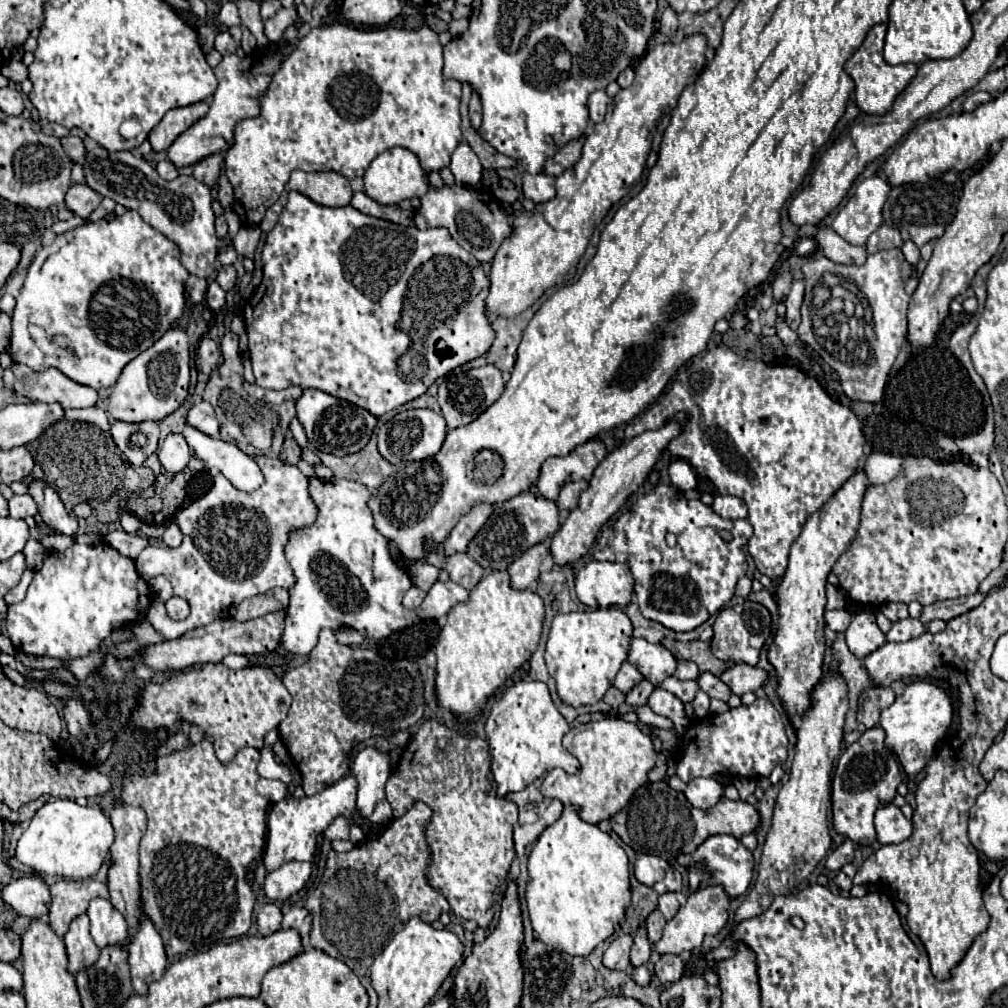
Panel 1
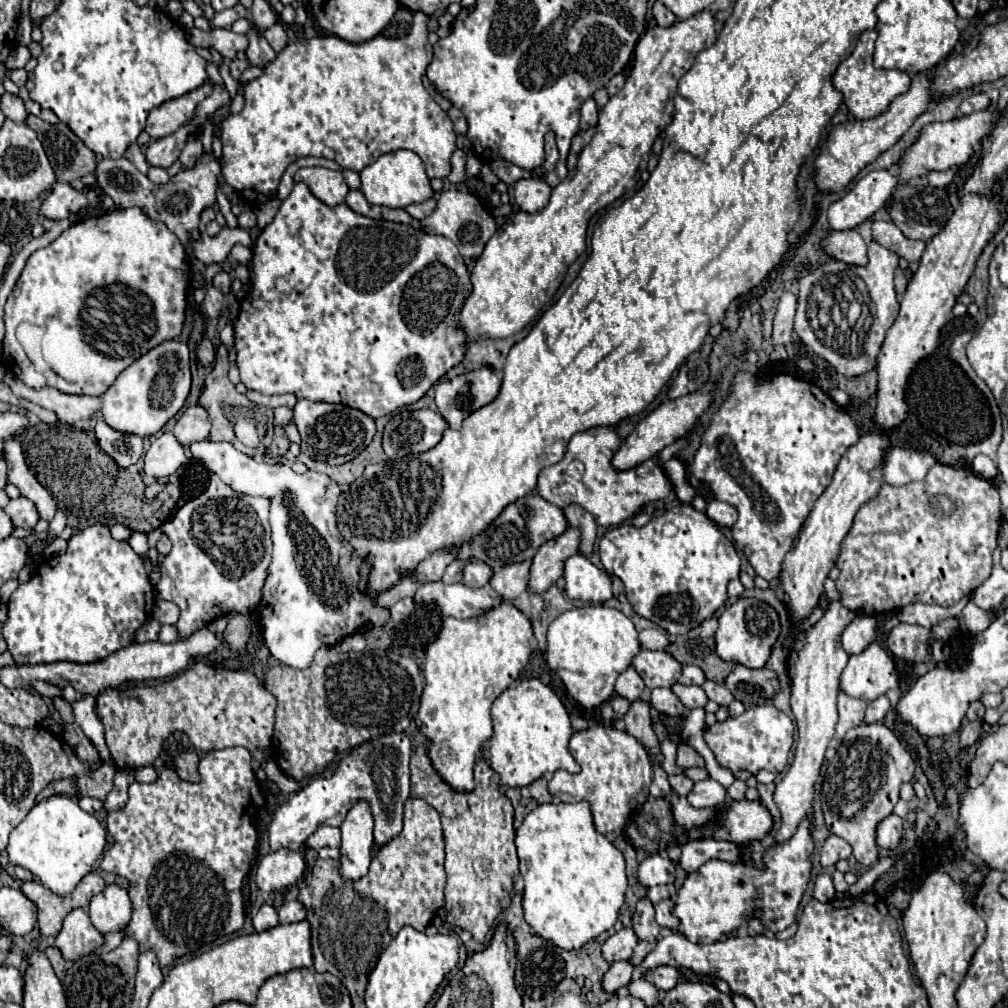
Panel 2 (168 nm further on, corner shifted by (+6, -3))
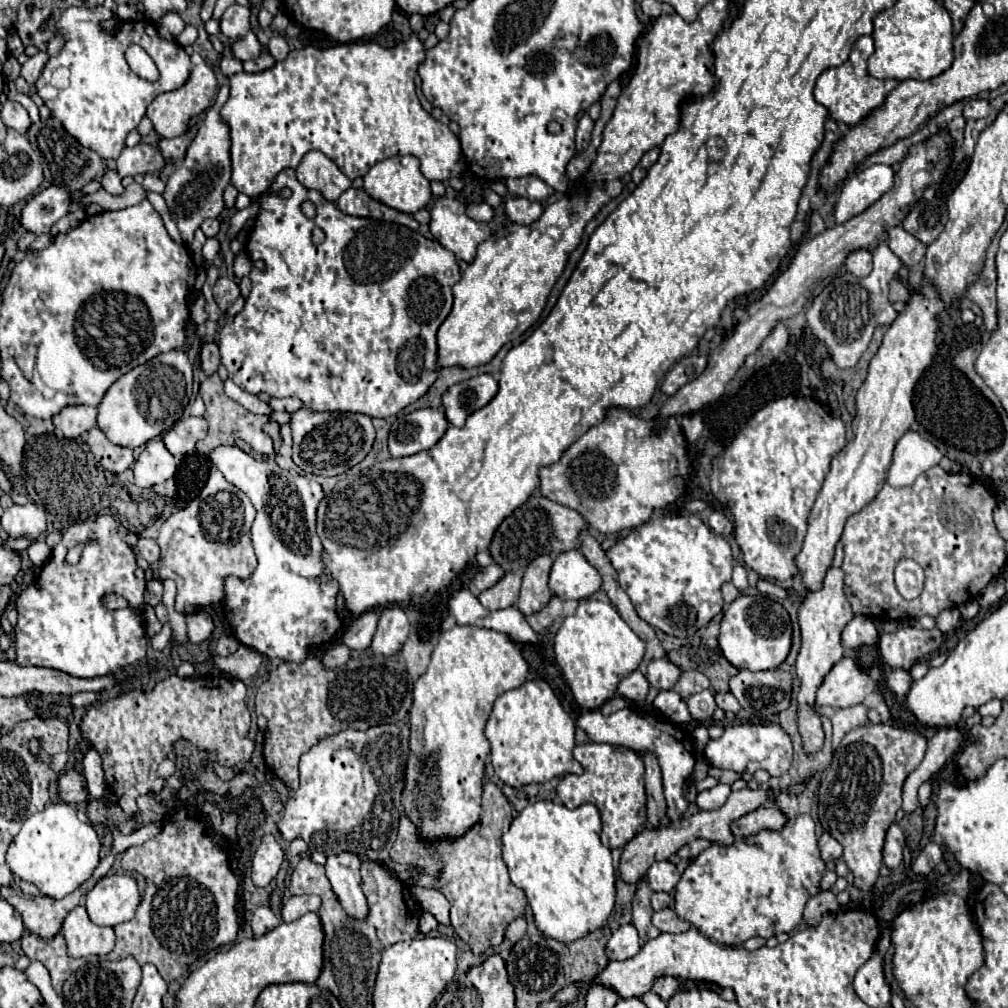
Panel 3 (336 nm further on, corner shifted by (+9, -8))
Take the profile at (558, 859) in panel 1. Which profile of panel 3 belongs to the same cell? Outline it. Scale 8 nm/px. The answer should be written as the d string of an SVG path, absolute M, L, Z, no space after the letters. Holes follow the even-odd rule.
M536 801L520 811L520 815L512 821L510 829L502 837L502 859L510 871L510 879L526 893L534 911L536 927L552 939L564 943L576 941L584 937L584 933L602 927L614 909L616 873L610 849L600 843L600 831L602 823L596 805L586 803L576 809L568 809L552 801Z

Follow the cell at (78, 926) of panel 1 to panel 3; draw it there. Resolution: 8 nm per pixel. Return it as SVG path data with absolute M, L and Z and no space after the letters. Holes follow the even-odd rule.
M80 903L66 915L62 935L68 943L70 957L108 955L114 949L116 941L112 927L100 927L90 921L84 903Z

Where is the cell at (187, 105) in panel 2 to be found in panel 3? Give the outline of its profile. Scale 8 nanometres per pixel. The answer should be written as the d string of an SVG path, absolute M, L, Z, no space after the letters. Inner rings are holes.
M192 53L190 55L190 77L188 81L174 89L174 91L166 91L166 93L160 93L150 105L148 105L148 111L146 115L152 119L154 123L154 129L158 131L160 137L180 137L186 133L186 125L188 121L194 117L194 115L200 115L202 111L210 109L212 103L214 103L214 93L216 93L216 75L214 71L206 65L206 61L198 55L198 53Z

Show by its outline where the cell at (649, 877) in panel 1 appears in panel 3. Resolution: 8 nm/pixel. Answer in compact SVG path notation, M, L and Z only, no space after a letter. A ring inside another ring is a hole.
M658 861L658 863L654 863L648 869L646 875L648 875L650 887L654 891L666 891L666 893L670 893L676 887L676 883L680 881L680 873L678 873L676 865L670 863L670 861Z

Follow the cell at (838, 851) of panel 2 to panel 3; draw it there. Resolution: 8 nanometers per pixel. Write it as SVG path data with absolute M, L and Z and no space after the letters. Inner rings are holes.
M822 833L820 839L818 839L818 845L820 845L820 853L822 853L822 859L826 863L832 863L836 859L842 857L842 845L828 833Z

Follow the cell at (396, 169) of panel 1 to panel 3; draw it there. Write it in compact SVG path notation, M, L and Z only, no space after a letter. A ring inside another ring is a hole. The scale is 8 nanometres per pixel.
M396 155L396 157L390 157L390 159L384 159L384 161L378 161L366 175L364 175L364 191L388 205L388 207L394 207L402 213L410 213L414 215L416 211L424 209L430 199L432 199L432 191L430 191L430 181L422 175L420 171L420 163L414 155Z

